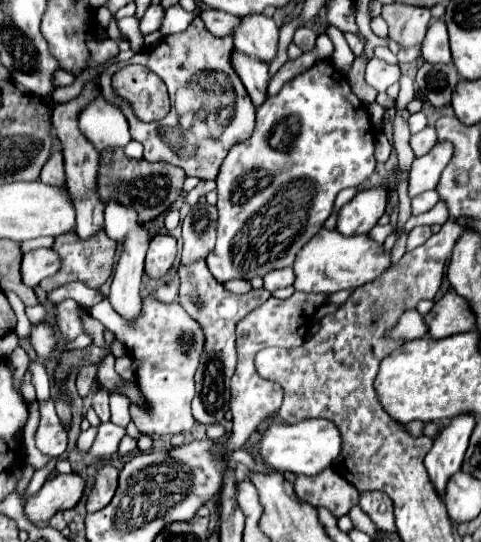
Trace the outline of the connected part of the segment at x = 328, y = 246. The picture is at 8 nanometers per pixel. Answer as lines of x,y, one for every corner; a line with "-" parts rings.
322,228
296,256
296,262
292,266
296,272
294,288
306,294
308,292
332,294
338,290
350,290
376,280
380,274
384,274
390,268
390,264
392,264
390,252
384,250
372,238
368,238
368,234
344,236
336,230

